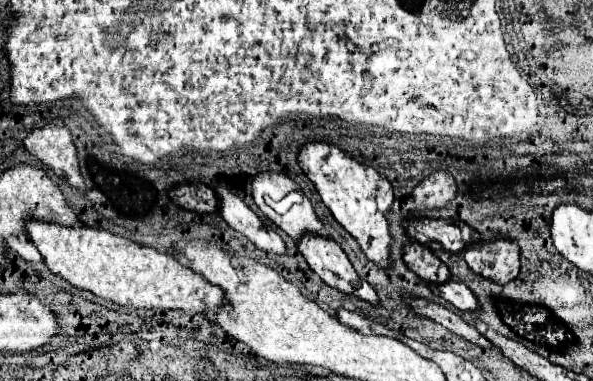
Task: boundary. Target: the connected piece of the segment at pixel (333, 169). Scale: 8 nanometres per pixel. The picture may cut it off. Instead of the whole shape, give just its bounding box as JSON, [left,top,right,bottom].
[299,142,393,270]

